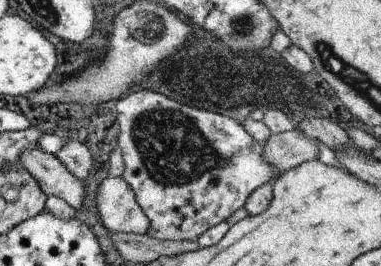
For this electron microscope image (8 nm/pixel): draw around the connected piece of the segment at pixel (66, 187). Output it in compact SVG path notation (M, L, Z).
M34 147L20 155L20 163L45 194L61 197L76 210L82 207L86 193L82 180L74 177L55 154Z

